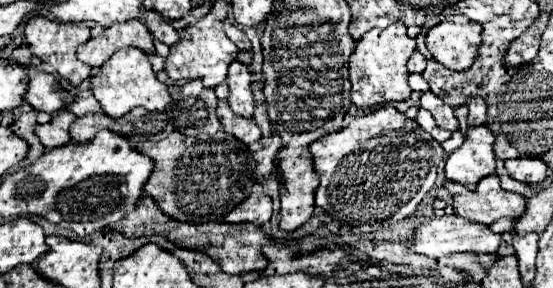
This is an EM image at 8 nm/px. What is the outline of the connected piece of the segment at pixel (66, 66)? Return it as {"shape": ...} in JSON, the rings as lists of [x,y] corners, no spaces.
{"shape":[[[32,16],[26,22],[26,46],[34,56],[38,56],[42,62],[50,64],[62,78],[70,80],[72,84],[80,84],[84,78],[92,74],[92,68],[76,58],[76,46],[86,42],[90,38],[90,28],[76,24],[76,22],[60,22],[60,20],[48,20],[44,16]]]}

